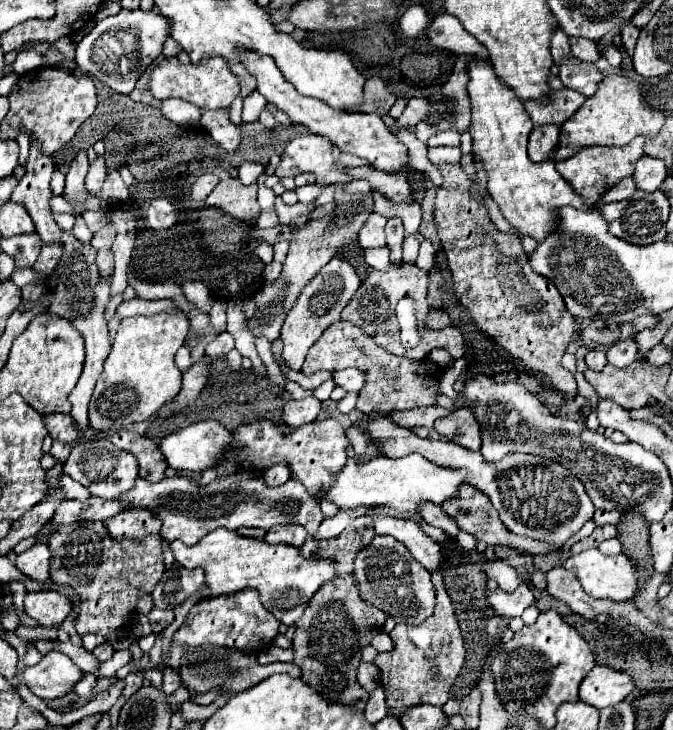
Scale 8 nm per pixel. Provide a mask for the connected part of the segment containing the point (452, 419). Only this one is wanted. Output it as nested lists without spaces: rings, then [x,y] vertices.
[[[457,408],[449,416],[437,420],[435,430],[443,438],[457,442],[459,446],[465,446],[469,450],[481,448],[481,430],[475,422],[475,416],[467,408]]]

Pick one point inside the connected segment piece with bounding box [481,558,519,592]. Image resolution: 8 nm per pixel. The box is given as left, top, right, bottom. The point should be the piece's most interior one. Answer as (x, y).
(506, 578)

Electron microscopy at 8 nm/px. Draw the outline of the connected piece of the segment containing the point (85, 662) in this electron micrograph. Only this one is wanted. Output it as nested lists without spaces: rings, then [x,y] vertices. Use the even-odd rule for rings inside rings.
[[[58,639],[55,640],[54,649],[59,652],[63,652],[63,654],[67,654],[83,672],[91,672],[91,674],[95,674],[97,678],[99,678],[99,674],[97,674],[97,658],[91,654],[91,652],[87,652],[85,648],[81,648],[81,646],[75,646],[75,644],[71,644],[71,642],[59,642]]]

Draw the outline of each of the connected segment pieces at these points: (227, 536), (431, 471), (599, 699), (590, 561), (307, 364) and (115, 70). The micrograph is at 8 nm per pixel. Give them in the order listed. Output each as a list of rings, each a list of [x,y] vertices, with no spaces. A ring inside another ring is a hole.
[[[215,530],[195,546],[187,546],[179,540],[173,540],[169,548],[179,566],[185,566],[189,570],[193,568],[205,570],[205,582],[213,596],[233,594],[247,586],[255,588],[259,592],[263,606],[279,622],[287,626],[295,624],[301,618],[311,594],[315,594],[315,590],[319,590],[323,582],[333,578],[333,568],[335,568],[331,560],[315,560],[315,562],[305,560],[301,552],[295,550],[295,546],[287,544],[271,546],[255,538],[239,536],[233,530]]]
[[[409,454],[405,458],[387,458],[375,456],[371,460],[363,460],[359,456],[347,458],[341,472],[335,476],[333,484],[319,492],[319,498],[333,502],[339,510],[351,510],[357,506],[365,508],[393,508],[397,512],[417,514],[425,504],[445,504],[459,492],[459,486],[465,484],[467,470],[451,470],[437,466],[423,458],[421,454]]]
[[[595,666],[581,682],[579,696],[583,702],[595,708],[615,706],[635,690],[635,682],[629,674],[613,670],[611,666]]]
[[[597,548],[585,550],[581,554],[575,554],[565,560],[563,568],[577,574],[579,582],[583,584],[583,590],[591,594],[593,598],[615,598],[615,600],[631,600],[639,588],[639,572],[633,566],[633,562],[625,554],[605,556]]]
[[[339,320],[331,324],[321,338],[311,346],[307,352],[307,358],[303,362],[301,372],[313,374],[317,370],[343,370],[347,366],[355,366],[365,374],[365,386],[359,390],[357,410],[359,412],[373,412],[379,410],[381,414],[389,414],[393,410],[411,410],[411,408],[423,408],[437,404],[439,392],[439,380],[445,372],[443,366],[429,362],[429,360],[409,360],[405,356],[395,356],[381,346],[375,344],[371,336],[367,336],[359,326]]]
[[[121,10],[115,16],[107,16],[77,44],[77,66],[107,84],[115,92],[131,94],[145,68],[163,52],[163,44],[171,34],[171,22],[155,12]]]

